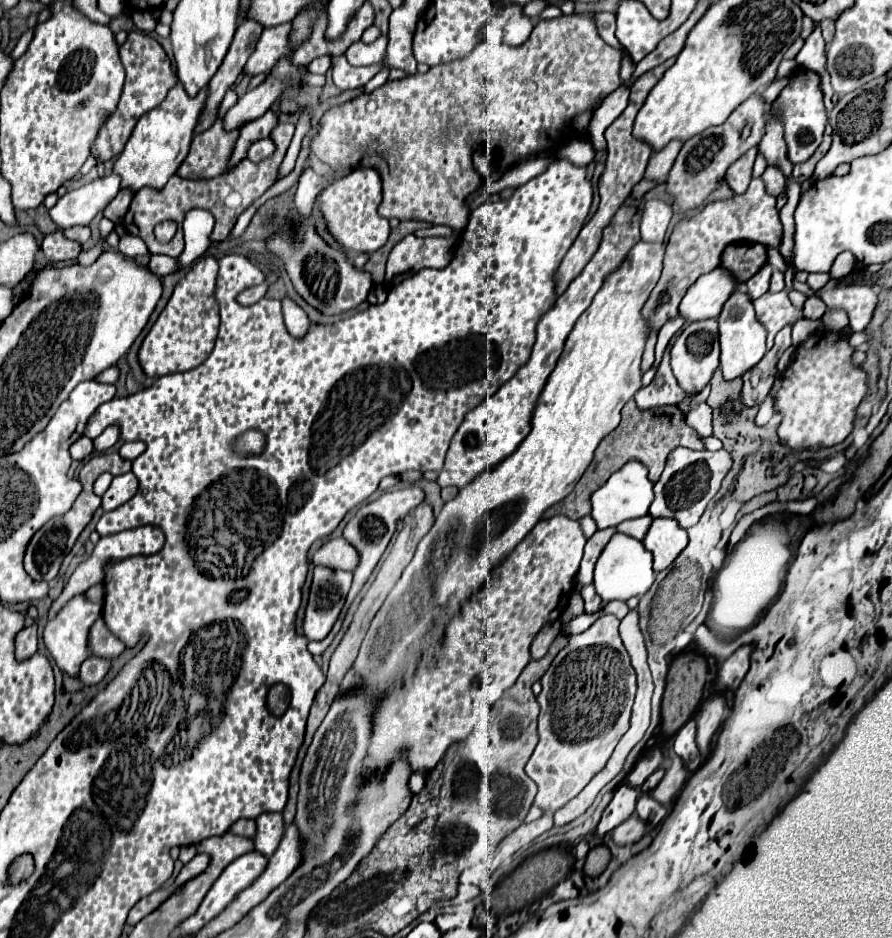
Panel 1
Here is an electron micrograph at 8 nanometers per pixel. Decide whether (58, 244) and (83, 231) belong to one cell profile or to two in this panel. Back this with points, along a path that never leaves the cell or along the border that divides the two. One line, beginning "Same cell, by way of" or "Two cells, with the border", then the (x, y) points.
Two cells, with the border (61, 230), (62, 233), (65, 235), (65, 238), (78, 242), (81, 245)

